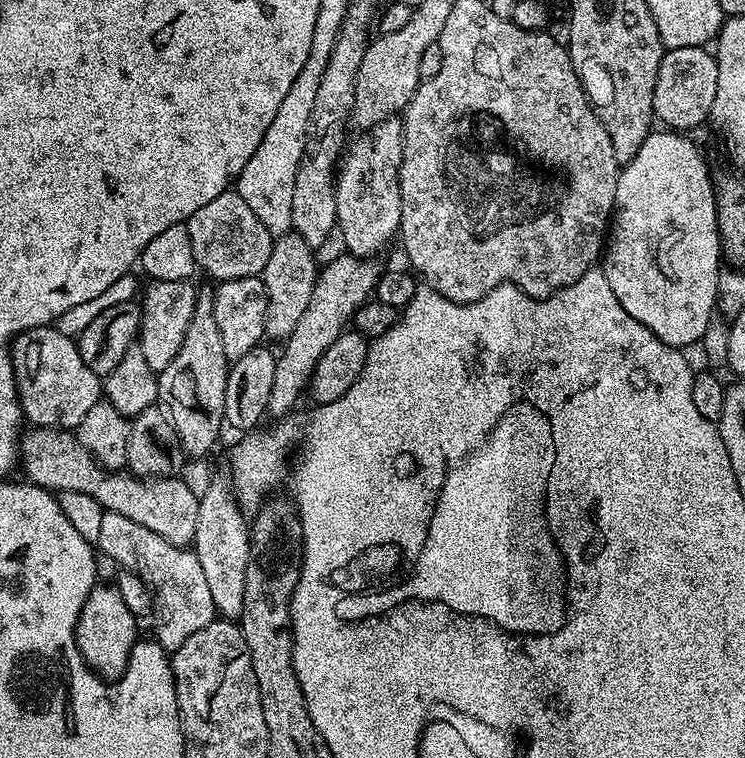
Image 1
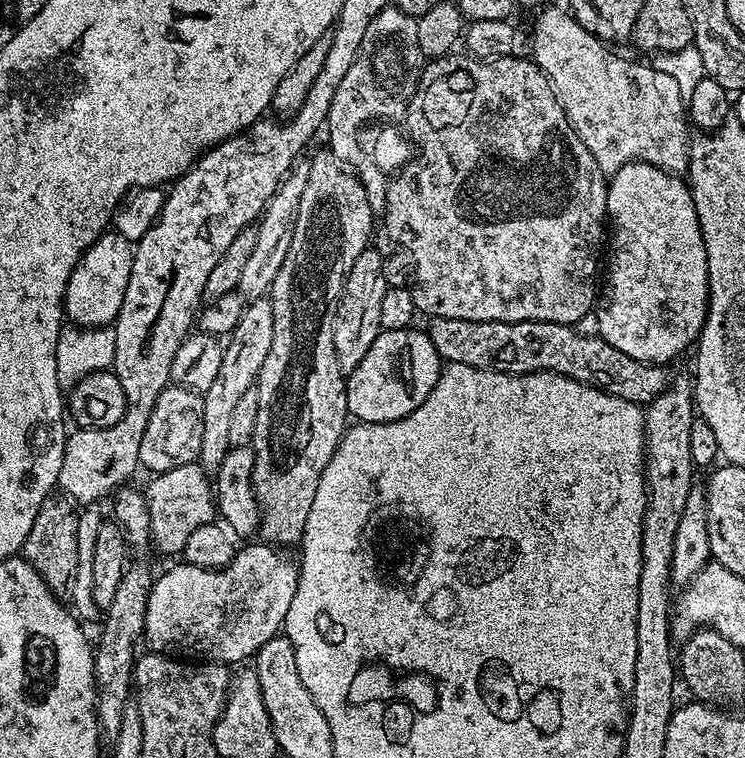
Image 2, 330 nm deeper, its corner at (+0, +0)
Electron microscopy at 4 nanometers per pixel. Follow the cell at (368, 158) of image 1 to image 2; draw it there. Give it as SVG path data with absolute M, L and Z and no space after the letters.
M369 246L358 254L354 266L350 266L350 274L344 283L340 301L336 307L336 321L334 322L334 354L338 354L338 366L341 372L353 372L366 358L366 350L374 346L374 338L381 332L382 294L390 286L390 280L384 277L384 260Z

